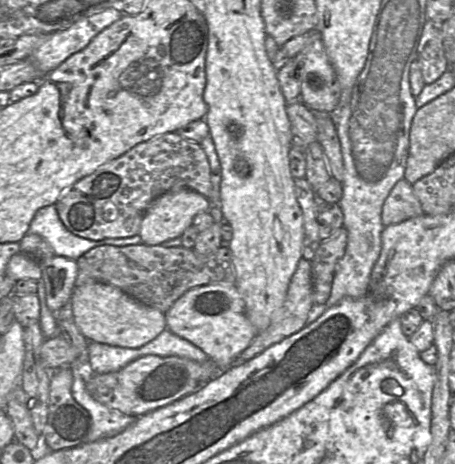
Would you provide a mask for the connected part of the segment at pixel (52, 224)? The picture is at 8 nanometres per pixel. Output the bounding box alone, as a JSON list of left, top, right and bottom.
[29,204,142,260]

